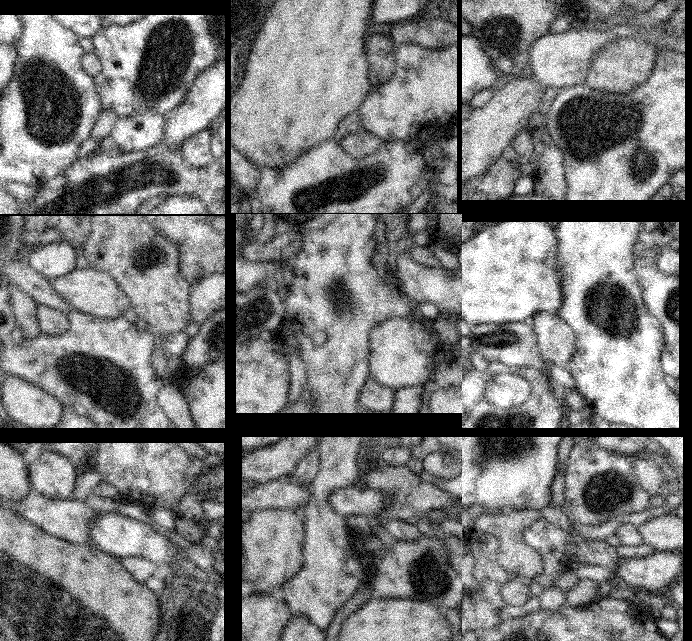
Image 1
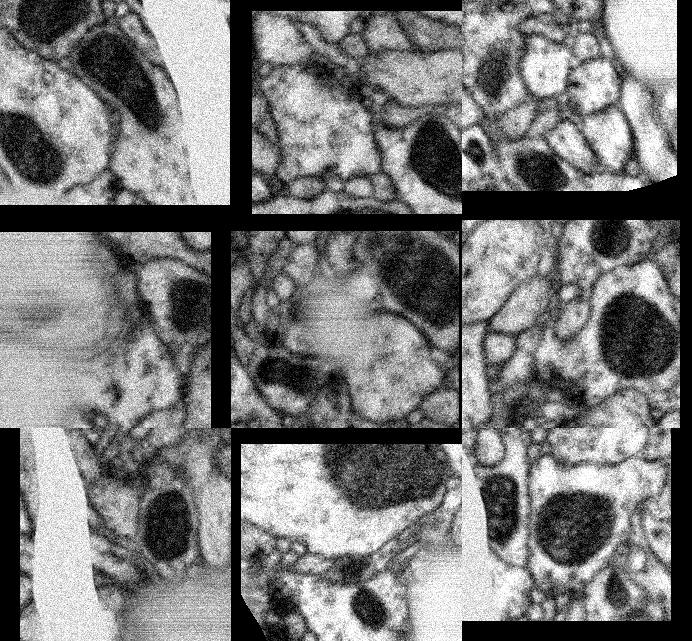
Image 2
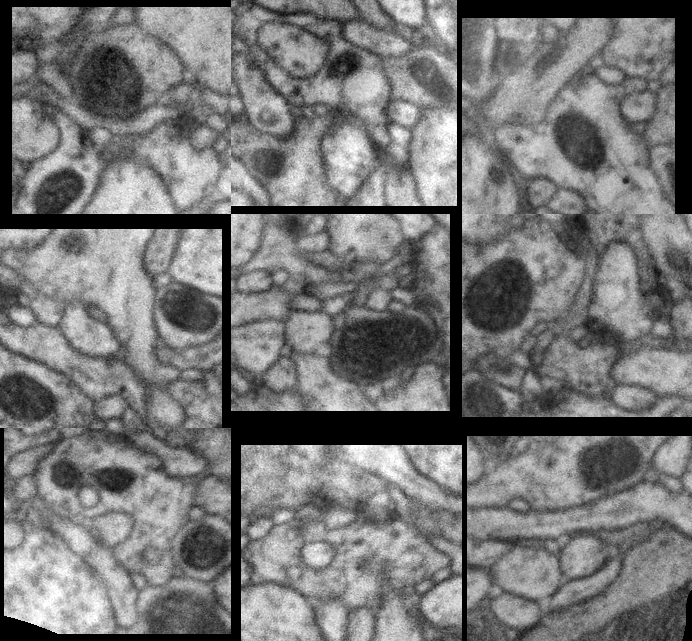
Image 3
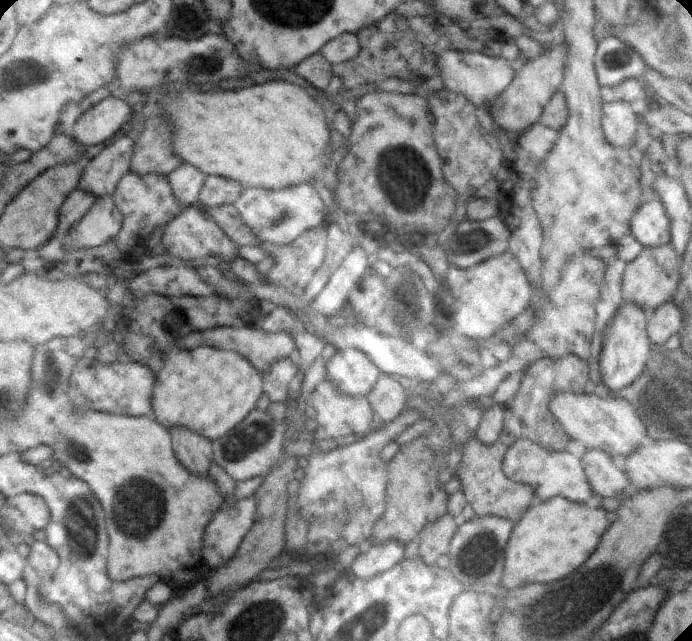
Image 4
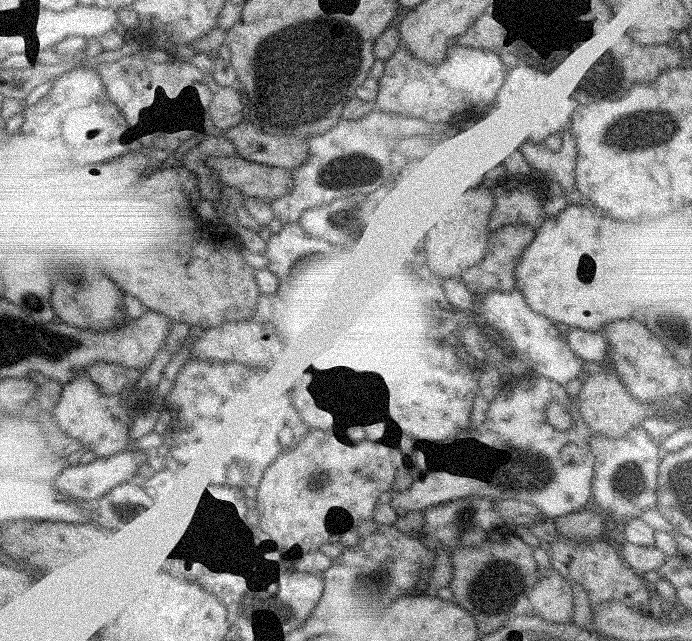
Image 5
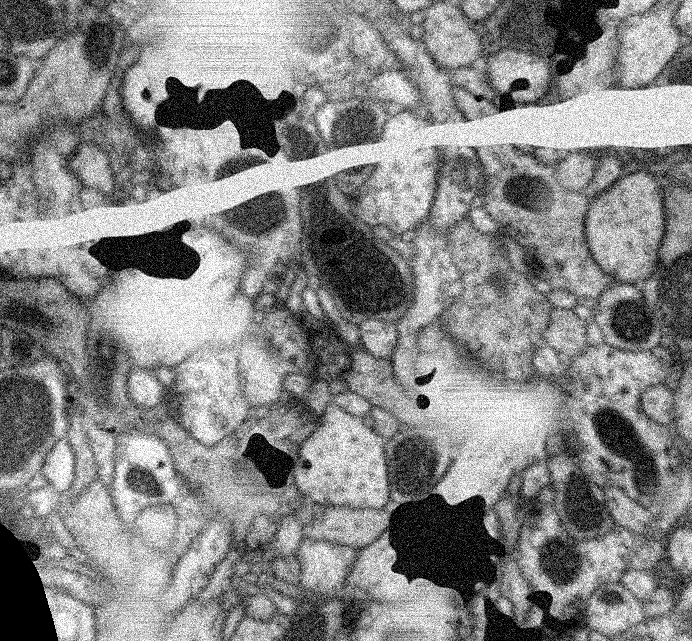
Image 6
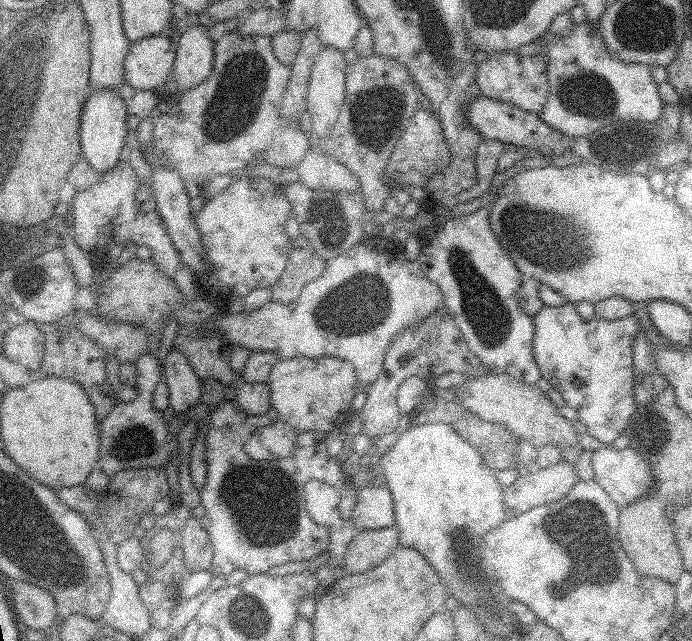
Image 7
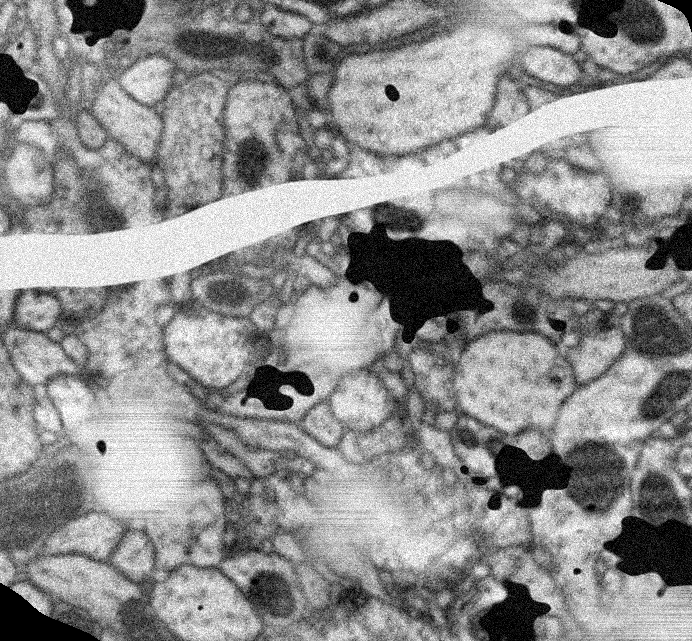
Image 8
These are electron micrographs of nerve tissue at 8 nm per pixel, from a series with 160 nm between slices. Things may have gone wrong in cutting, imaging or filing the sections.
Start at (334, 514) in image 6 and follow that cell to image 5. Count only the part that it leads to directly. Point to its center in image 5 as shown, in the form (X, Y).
(607, 407)

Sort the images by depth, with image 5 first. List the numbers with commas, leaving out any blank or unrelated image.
5, 2, 7, 1, 8, 4, 3, 6

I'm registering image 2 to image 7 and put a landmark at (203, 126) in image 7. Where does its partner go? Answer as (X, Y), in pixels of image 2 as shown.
(523, 27)

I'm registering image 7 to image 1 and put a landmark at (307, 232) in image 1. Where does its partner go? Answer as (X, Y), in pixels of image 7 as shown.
(408, 262)

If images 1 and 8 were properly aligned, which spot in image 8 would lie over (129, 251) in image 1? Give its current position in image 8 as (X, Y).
(200, 118)

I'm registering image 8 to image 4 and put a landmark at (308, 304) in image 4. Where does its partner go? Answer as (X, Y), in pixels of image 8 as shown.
(381, 310)

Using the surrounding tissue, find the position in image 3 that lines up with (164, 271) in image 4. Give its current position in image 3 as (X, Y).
(296, 130)

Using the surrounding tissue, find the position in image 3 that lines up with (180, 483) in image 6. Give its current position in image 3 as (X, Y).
(319, 95)

